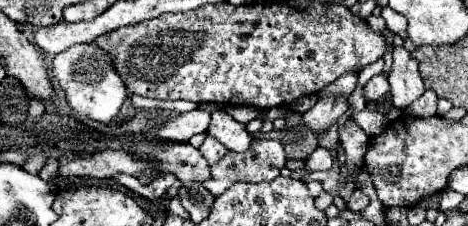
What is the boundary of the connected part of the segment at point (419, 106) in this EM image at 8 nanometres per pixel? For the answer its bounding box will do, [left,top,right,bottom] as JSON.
[410,91,436,117]

